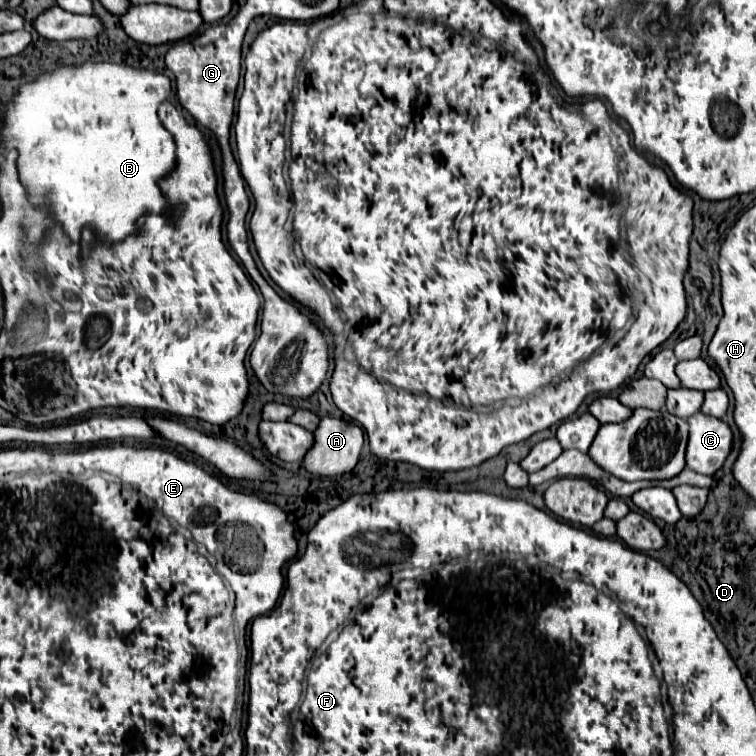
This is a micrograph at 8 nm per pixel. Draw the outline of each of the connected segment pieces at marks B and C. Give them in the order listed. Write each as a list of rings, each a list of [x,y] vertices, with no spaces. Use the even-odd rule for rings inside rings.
[[[85,62],[81,66],[63,66],[63,68],[55,70],[55,72],[41,74],[35,82],[29,82],[29,84],[21,86],[19,94],[11,100],[11,104],[9,104],[7,112],[5,112],[5,118],[3,118],[3,130],[1,130],[3,144],[1,146],[15,146],[19,150],[19,160],[17,160],[19,178],[27,186],[29,200],[35,206],[39,206],[47,198],[51,202],[51,212],[53,212],[55,220],[63,226],[63,230],[67,232],[67,236],[73,242],[79,242],[81,230],[85,226],[91,226],[99,240],[105,240],[105,242],[111,244],[111,242],[123,240],[125,236],[133,234],[137,230],[137,220],[143,214],[147,214],[147,212],[155,212],[155,214],[167,212],[167,200],[163,198],[161,190],[157,188],[157,180],[167,176],[169,170],[175,164],[175,142],[173,142],[173,136],[163,128],[161,120],[157,118],[157,108],[159,108],[159,104],[163,100],[169,98],[169,94],[171,94],[171,80],[165,74],[151,72],[151,70],[135,70],[135,68],[129,68],[129,66],[107,64],[107,62],[103,62],[103,64]]]
[[[703,412],[687,418],[689,444],[687,444],[687,468],[713,476],[723,468],[733,450],[733,430],[719,418],[705,416]]]

